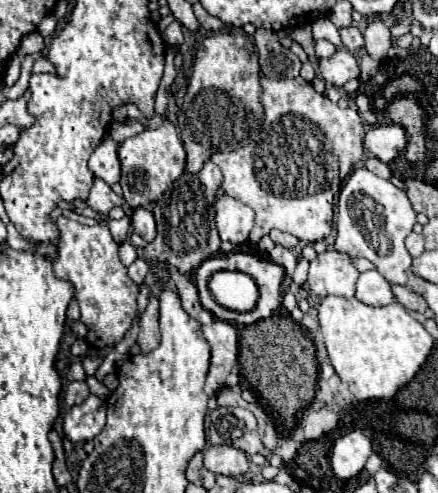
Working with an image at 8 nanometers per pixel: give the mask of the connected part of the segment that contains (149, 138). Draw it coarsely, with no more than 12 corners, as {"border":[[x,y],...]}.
{"border":[[168,119],[118,147],[132,209],[154,203],[186,167]]}

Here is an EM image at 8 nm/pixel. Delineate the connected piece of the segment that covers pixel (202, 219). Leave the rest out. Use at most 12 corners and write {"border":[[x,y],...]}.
{"border":[[206,161],[154,203],[144,259],[182,275],[220,251],[214,201],[222,171]]}

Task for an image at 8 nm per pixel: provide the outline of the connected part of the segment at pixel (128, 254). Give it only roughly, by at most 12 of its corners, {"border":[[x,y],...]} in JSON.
{"border":[[130,241],[120,243],[120,261],[128,267],[138,257]]}

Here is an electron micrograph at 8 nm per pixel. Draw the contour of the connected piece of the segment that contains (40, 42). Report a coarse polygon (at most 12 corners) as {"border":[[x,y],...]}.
{"border":[[32,33],[22,41],[18,55],[40,53],[46,47],[40,33]]}

